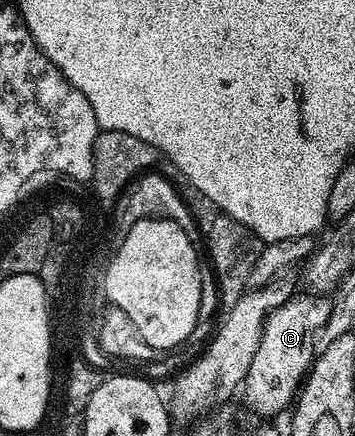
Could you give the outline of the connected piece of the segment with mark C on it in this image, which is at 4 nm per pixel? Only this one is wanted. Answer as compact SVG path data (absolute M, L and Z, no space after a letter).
M306 295L307 297L292 296L291 300L283 305L278 305L276 309L268 315L263 323L263 334L261 343L253 355L253 363L249 363L247 377L241 386L241 397L243 401L256 413L259 419L275 419L282 409L290 410L297 394L308 373L311 372L312 364L317 356L317 338L323 332L323 324L329 319L331 314L331 301L323 295Z

